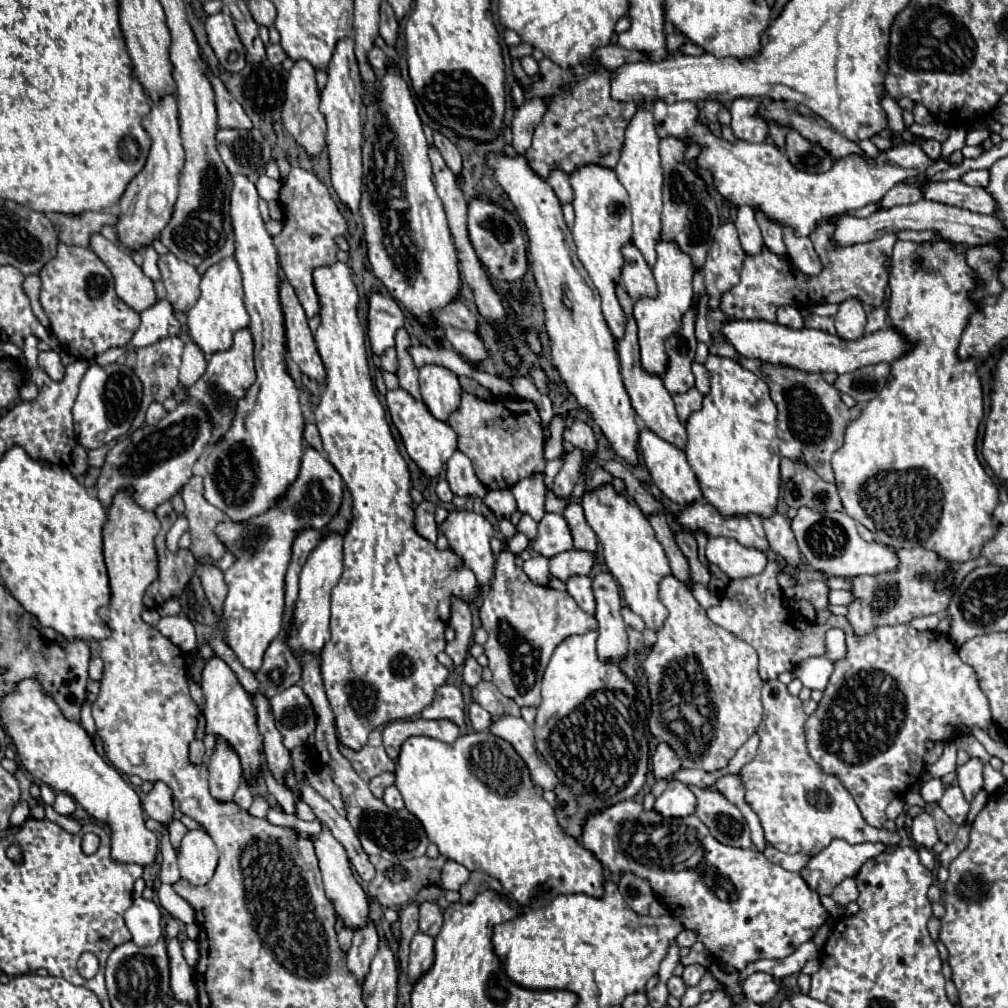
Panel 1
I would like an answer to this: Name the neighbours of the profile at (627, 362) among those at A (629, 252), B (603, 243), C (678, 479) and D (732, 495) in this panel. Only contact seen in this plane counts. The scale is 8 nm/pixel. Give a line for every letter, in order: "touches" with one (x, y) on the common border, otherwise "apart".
A: touches (627, 291)
B: touches (622, 309)
C: touches (661, 437)
D: touches (686, 436)

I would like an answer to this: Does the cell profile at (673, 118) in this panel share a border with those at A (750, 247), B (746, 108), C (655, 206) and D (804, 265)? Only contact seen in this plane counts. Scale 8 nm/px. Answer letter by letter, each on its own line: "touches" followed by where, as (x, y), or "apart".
A: touches (748, 205)
B: touches (750, 142)
C: touches (654, 124)
D: touches (794, 230)

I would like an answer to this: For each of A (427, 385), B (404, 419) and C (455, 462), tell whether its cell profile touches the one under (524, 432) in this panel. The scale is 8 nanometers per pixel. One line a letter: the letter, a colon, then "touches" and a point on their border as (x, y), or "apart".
A: touches (456, 406)
B: touches (455, 432)
C: touches (473, 468)

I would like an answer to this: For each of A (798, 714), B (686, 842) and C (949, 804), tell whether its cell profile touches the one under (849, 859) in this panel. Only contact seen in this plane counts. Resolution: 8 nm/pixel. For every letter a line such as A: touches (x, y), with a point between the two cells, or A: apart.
A: touches (850, 843)
B: touches (807, 884)
C: apart

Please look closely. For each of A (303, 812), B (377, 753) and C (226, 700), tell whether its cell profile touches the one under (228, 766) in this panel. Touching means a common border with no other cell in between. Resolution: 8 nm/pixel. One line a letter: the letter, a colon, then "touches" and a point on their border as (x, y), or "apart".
A: apart
B: apart
C: touches (235, 752)

